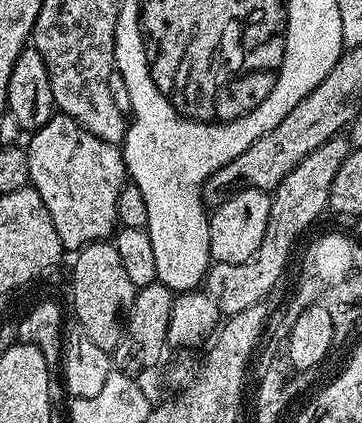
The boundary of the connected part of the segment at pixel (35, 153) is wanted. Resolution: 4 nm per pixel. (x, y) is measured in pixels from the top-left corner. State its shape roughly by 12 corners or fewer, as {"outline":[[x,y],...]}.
{"outline":[[62,113],[30,132],[30,186],[64,248],[110,240],[122,150]]}

